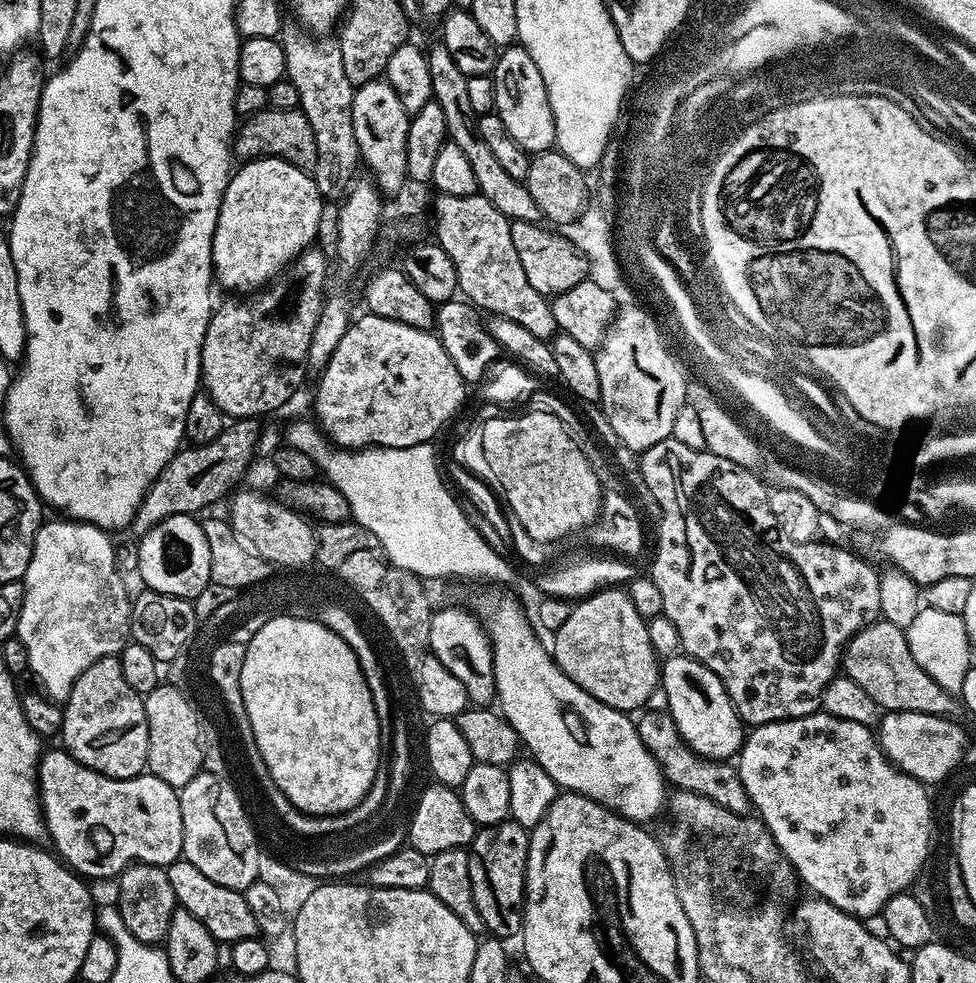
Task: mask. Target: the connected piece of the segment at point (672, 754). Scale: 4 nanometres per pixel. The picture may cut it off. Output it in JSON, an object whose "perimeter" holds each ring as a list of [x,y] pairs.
{"perimeter":[[[648,711],[639,713],[636,729],[642,738],[642,744],[646,746],[646,750],[650,750],[650,754],[664,771],[665,781],[673,789],[702,794],[718,802],[718,806],[726,806],[726,810],[734,810],[734,814],[745,814],[753,807],[752,800],[746,792],[746,786],[742,784],[740,769],[735,763],[700,756],[680,737],[678,726],[668,711]]]}

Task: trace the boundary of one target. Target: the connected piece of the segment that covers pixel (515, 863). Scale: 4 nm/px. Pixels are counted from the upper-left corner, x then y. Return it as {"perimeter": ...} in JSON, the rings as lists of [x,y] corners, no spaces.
{"perimeter":[[[509,818],[501,824],[481,827],[468,848],[474,906],[478,906],[478,914],[482,914],[484,927],[493,937],[521,935],[524,926],[524,883],[529,835],[529,829]]]}

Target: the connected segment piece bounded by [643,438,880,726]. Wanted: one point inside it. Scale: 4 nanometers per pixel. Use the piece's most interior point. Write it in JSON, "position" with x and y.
{"position":[772,617]}

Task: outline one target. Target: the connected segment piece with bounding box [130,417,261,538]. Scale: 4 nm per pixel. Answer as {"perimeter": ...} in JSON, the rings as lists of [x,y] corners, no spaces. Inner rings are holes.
{"perimeter":[[[255,417],[236,418],[225,426],[222,434],[214,438],[214,442],[181,447],[176,457],[146,490],[130,525],[133,537],[146,535],[166,518],[200,514],[203,508],[218,503],[220,499],[223,501],[248,472],[260,436],[259,424],[261,423]]]}

